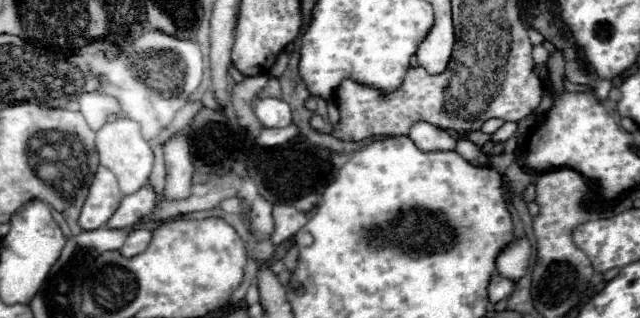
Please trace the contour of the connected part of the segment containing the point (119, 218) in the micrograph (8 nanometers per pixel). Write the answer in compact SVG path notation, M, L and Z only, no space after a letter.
M143 186L139 192L123 198L117 212L107 222L107 228L129 228L143 216L151 214L157 206L157 196L151 186Z

